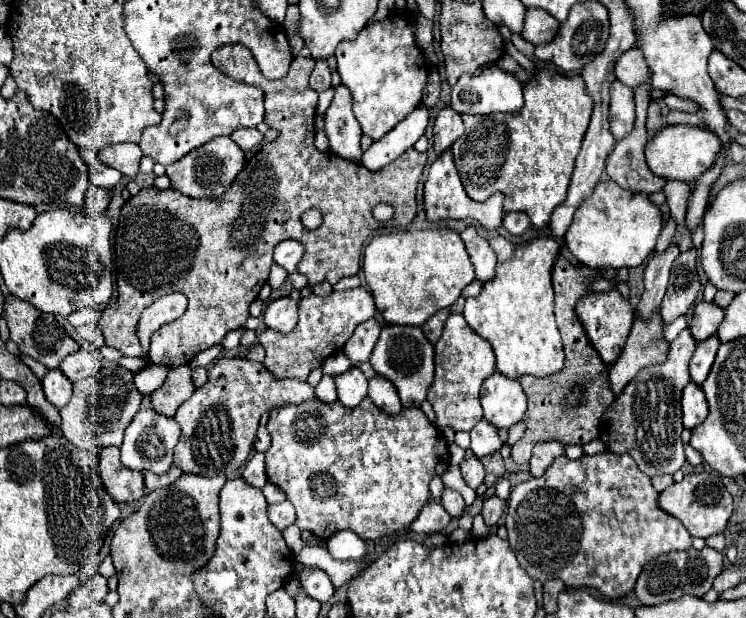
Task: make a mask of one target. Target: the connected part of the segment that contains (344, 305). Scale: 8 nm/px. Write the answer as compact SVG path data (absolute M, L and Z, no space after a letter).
M363 287L349 289L349 291L333 291L331 295L319 297L309 295L307 299L299 301L299 323L291 333L277 333L273 329L267 329L259 335L259 343L265 347L265 361L263 365L275 375L275 377L295 377L305 381L311 369L317 369L323 365L323 361L341 351L345 341L351 337L353 329L375 315L375 303L371 293L367 293Z

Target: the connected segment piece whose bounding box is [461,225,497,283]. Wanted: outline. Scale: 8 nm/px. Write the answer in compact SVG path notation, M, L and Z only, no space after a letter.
M467 225L467 227L461 231L461 239L463 239L463 243L465 243L467 251L469 251L471 263L473 263L473 267L475 267L475 277L477 277L481 283L493 279L497 259L495 259L495 253L493 253L489 241L477 233L475 225Z

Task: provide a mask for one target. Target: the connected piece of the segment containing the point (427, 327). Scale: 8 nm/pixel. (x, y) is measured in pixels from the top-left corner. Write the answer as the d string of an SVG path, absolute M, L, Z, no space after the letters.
M441 309L437 311L437 315L433 315L421 329L425 331L425 337L431 341L431 343L437 343L437 339L441 337L441 331L443 331L443 325L447 321L447 317L451 315L449 309Z

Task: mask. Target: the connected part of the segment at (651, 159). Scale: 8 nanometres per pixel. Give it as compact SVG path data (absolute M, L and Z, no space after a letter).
M669 125L657 131L655 137L645 145L645 159L649 169L657 177L693 183L695 179L699 179L705 171L713 167L721 149L723 149L721 139L709 129L691 127L691 125Z

